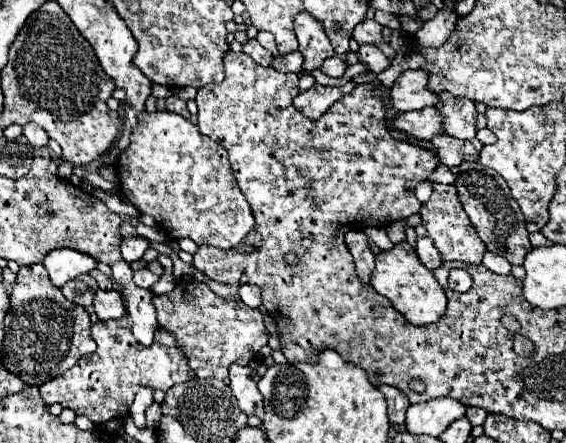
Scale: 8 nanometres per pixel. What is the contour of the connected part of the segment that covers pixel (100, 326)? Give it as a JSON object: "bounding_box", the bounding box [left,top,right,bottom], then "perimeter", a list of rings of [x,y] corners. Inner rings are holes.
{"bounding_box":[40,315,194,425],"perimeter":[[[128,315],[118,321],[98,321],[92,325],[92,337],[98,343],[94,353],[84,355],[72,369],[68,369],[68,373],[62,373],[40,387],[40,397],[46,405],[60,403],[76,415],[86,415],[92,423],[102,425],[110,419],[126,419],[140,387],[168,391],[178,383],[194,379],[188,359],[176,345],[176,337],[172,337],[172,333],[164,327],[156,329],[156,337],[150,347],[140,345],[132,337]]]}

